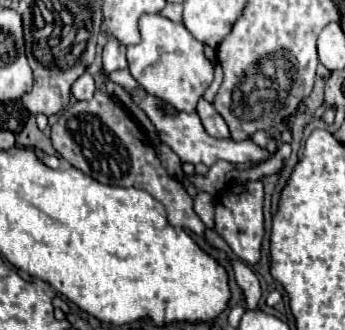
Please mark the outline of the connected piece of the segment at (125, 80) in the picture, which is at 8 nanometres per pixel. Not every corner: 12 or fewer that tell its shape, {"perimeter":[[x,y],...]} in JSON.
{"perimeter":[[129,69],[109,73],[113,83],[135,91],[139,83],[131,77]]}

